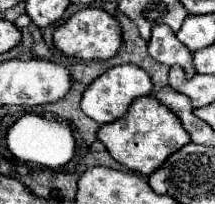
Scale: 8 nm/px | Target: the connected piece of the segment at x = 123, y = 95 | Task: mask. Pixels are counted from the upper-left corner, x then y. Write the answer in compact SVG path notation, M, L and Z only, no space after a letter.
M119 65L119 67L111 67L109 71L105 71L101 77L97 77L89 87L87 91L83 93L83 99L81 99L81 109L87 117L91 117L93 121L97 121L99 125L107 125L107 123L113 123L117 119L121 119L129 105L137 99L137 97L143 97L143 95L149 95L153 91L153 83L149 79L149 73L143 71L141 67L137 65Z

